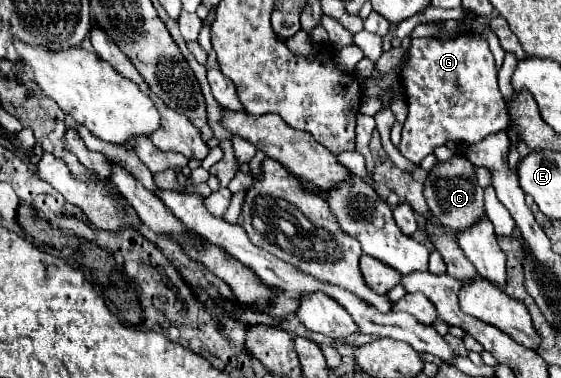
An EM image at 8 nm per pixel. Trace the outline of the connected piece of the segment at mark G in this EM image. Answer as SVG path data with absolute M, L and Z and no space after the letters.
M459 33L457 39L413 39L411 47L407 49L407 59L401 67L401 87L405 89L405 101L409 105L409 115L403 123L401 131L401 143L399 153L413 161L421 163L433 149L445 145L447 141L463 143L463 145L475 145L487 135L499 133L509 127L509 109L501 97L501 91L497 87L497 71L495 61L489 51L487 41L479 33Z

